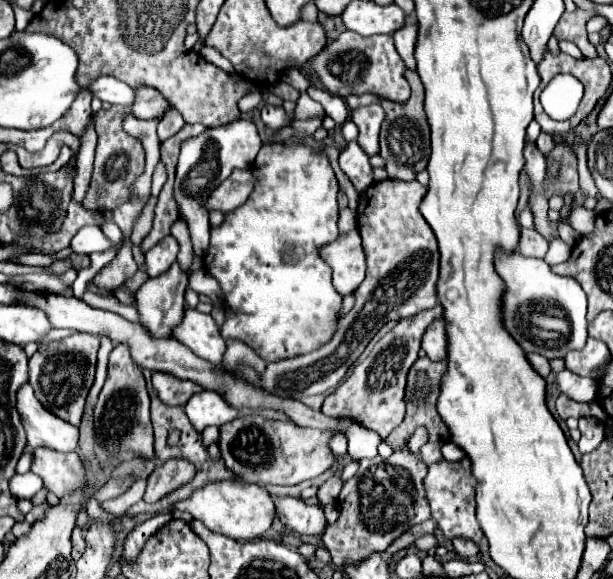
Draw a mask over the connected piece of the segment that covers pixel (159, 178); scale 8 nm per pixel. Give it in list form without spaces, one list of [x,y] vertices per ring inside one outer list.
[[[158,164],[156,170],[154,170],[154,180],[152,180],[152,196],[154,196],[154,198],[158,196],[158,192],[160,192],[160,188],[164,186],[164,182],[166,182],[164,164]]]

